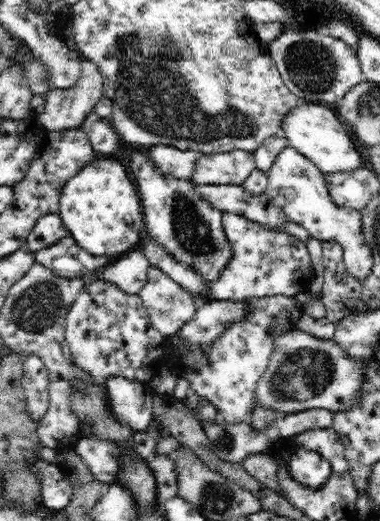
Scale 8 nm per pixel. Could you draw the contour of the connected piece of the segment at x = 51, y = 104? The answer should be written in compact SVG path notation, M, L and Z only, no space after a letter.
M82 60L81 73L77 83L69 89L57 89L51 87L45 98L43 113L36 115L37 122L45 131L59 131L78 128L84 122L86 115L93 111L94 105L104 97L103 80L98 65L89 60Z

